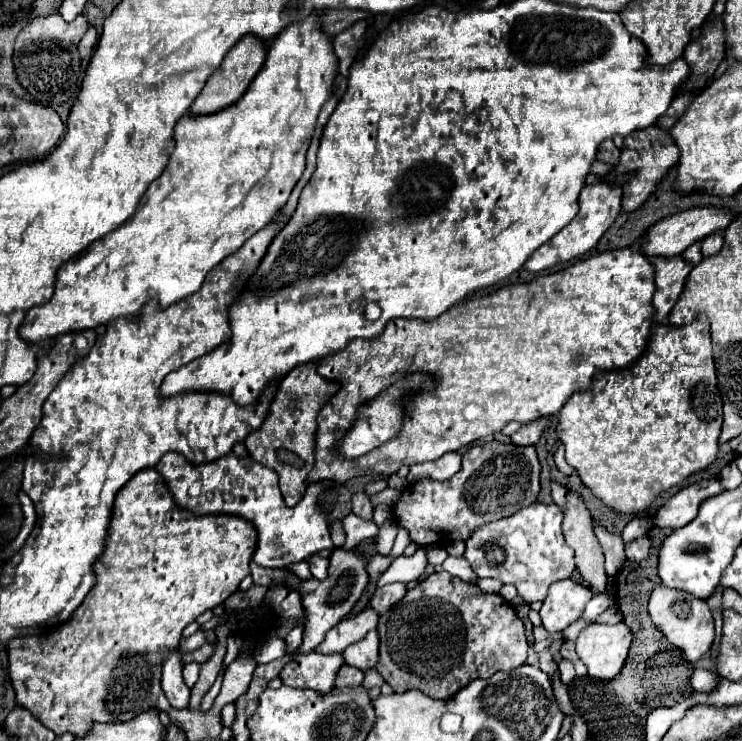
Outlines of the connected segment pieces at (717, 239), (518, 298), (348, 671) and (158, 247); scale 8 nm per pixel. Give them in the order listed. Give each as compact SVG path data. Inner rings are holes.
M720 232L710 234L708 238L702 240L702 254L704 256L712 256L712 254L716 254L716 250L720 250L722 244L724 244L724 238L722 238Z
M630 246L590 256L566 270L538 276L532 282L512 284L486 296L468 298L432 322L418 318L396 318L388 322L378 338L350 342L342 352L320 360L318 366L318 372L324 378L338 380L342 388L330 398L330 402L322 406L318 414L316 464L308 476L308 482L330 478L344 484L356 476L374 472L390 476L402 464L436 460L446 452L456 452L470 442L492 436L512 420L528 424L536 418L558 414L574 392L592 388L596 372L628 368L632 362L636 362L636 358L640 358L640 354L644 354L654 322L654 292L654 266L650 264L648 256ZM414 370L434 376L438 380L438 390L434 394L420 394L408 404L400 436L376 448L374 452L364 454L362 458L336 458L332 444L336 444L354 422L356 406L370 400L372 394L378 394L394 384L406 372Z
M344 664L336 676L336 686L342 688L342 686L362 686L362 680L364 680L364 672L354 668L354 666L348 666Z
M312 12L308 18L292 24L292 26L286 26L270 44L270 50L268 50L268 56L266 56L266 62L262 66L262 70L256 74L256 78L252 80L252 84L248 86L246 94L234 102L232 106L226 106L214 114L184 114L180 118L180 122L176 122L176 130L174 130L174 140L176 140L176 148L174 148L174 154L170 156L170 162L168 166L164 168L164 172L148 186L148 190L144 192L140 204L138 204L138 210L124 222L120 224L116 230L108 232L104 238L92 242L92 246L88 246L82 254L76 256L76 262L70 260L66 262L60 270L58 270L58 278L56 278L56 290L54 290L54 296L50 298L50 302L46 304L40 304L40 306L34 306L32 310L28 310L26 314L26 320L24 320L24 326L20 328L20 336L28 342L40 342L40 340L46 340L46 338L54 338L58 334L64 334L64 332L76 332L76 330L88 330L88 328L96 328L98 324L108 324L110 320L116 320L116 318L138 318L142 314L142 308L150 302L150 300L158 300L158 306L164 310L168 308L172 302L176 300L182 300L194 292L200 290L206 274L216 266L220 264L226 256L234 254L252 234L256 234L256 230L262 230L268 222L272 222L272 218L276 216L276 212L286 204L292 188L296 186L296 182L300 180L304 168L306 168L306 152L308 152L308 146L312 142L312 136L314 136L314 128L316 128L316 120L318 120L318 114L322 110L322 106L326 104L326 100L332 96L332 84L334 84L334 78L338 74L338 58L336 58L336 52L334 52L334 44L332 44L332 38L328 34L320 34L320 30L316 30L316 14L318 12Z

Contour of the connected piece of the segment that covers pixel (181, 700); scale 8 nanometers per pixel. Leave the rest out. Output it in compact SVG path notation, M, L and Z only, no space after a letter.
M174 648L162 662L162 690L174 708L186 708L190 698L190 688L182 678L182 670L182 652L180 648Z

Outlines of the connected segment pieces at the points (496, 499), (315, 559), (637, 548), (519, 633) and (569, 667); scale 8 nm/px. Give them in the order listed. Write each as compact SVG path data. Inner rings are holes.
M486 442L480 446L472 446L470 450L464 452L462 468L452 478L448 478L444 482L420 480L420 482L414 482L412 486L408 486L404 490L400 502L394 506L394 518L400 526L404 526L410 532L410 540L416 542L418 546L428 546L428 544L436 542L436 536L444 542L466 540L468 534L472 534L480 526L506 518L506 516L518 512L520 508L534 504L538 492L540 492L540 462L538 462L534 446Z
M310 556L308 558L308 564L310 564L310 572L316 580L324 580L328 576L328 564L330 560L328 558L322 558L322 556Z
M650 536L636 538L632 544L626 546L626 558L628 558L630 562L640 564L640 562L644 562L644 560L648 558L650 548L652 548L652 540L650 540Z
M444 570L430 574L424 582L408 590L408 594L386 614L382 614L378 622L378 636L380 660L376 664L376 670L394 688L394 692L404 694L416 688L438 700L452 698L460 688L476 678L490 678L498 670L508 672L524 664L528 652L524 624L502 596L484 596L476 584L454 578Z
M562 660L560 664L560 676L564 684L570 684L574 680L574 662L572 660Z

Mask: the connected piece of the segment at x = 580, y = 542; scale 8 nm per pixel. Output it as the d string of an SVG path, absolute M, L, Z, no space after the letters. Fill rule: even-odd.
M576 494L566 496L562 530L566 544L572 546L576 552L576 568L580 576L588 582L594 594L604 594L608 586L608 576L604 572L602 548L594 534L590 512L586 510L582 498Z

